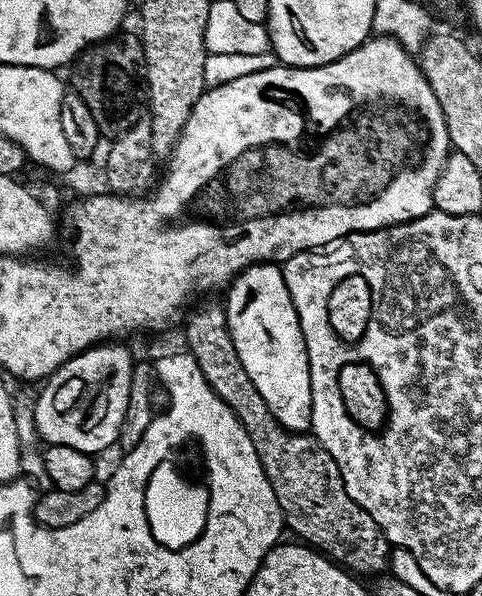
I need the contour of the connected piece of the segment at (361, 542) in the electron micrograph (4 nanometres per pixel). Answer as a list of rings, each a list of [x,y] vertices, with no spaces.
[[[221,303],[218,304],[202,304],[194,313],[187,315],[184,320],[186,324],[186,344],[190,355],[196,358],[196,362],[200,366],[200,370],[204,374],[206,381],[212,386],[214,393],[220,397],[220,399],[226,403],[231,410],[234,411],[235,418],[242,423],[244,430],[247,431],[248,437],[252,440],[256,454],[259,456],[260,466],[263,467],[264,474],[268,478],[268,482],[271,483],[272,490],[275,491],[276,501],[282,507],[282,519],[285,527],[290,528],[295,532],[295,537],[301,538],[305,543],[309,544],[311,548],[317,548],[319,552],[330,557],[331,560],[342,565],[343,568],[349,570],[354,574],[362,574],[358,572],[374,572],[373,574],[382,574],[387,571],[388,561],[390,553],[392,551],[392,545],[388,537],[382,533],[380,526],[376,526],[376,518],[372,518],[372,514],[368,514],[368,510],[364,510],[358,505],[355,500],[348,494],[348,490],[344,486],[344,478],[340,474],[340,466],[336,466],[336,462],[332,458],[332,454],[328,454],[328,450],[324,450],[324,446],[318,440],[315,440],[313,435],[306,432],[288,432],[285,426],[270,413],[270,407],[268,402],[264,402],[264,398],[260,394],[260,390],[256,390],[256,386],[252,382],[252,378],[248,374],[248,370],[244,370],[244,362],[240,362],[240,354],[236,354],[236,346],[232,342],[230,337],[230,327],[226,324],[226,309]]]

